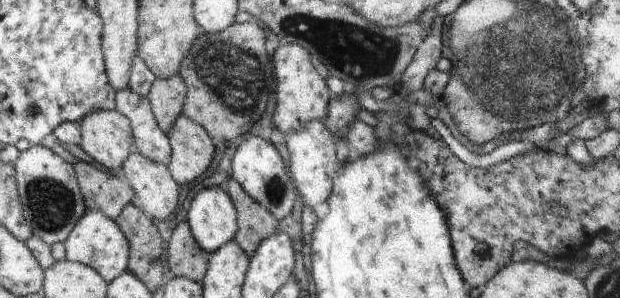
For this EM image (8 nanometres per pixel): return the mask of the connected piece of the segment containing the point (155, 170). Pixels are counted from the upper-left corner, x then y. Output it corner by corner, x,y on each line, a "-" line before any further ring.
133,151
121,168
124,180
133,188
136,204
148,216
161,220
175,211
180,184
173,179
168,166

